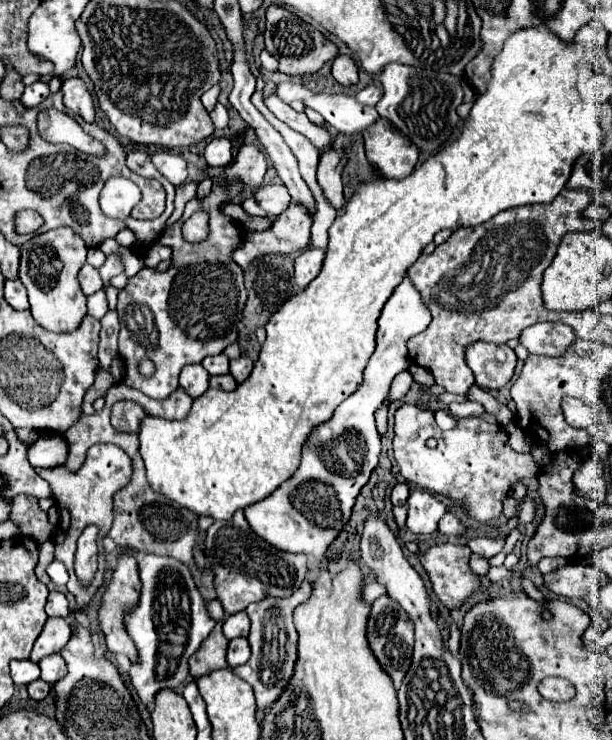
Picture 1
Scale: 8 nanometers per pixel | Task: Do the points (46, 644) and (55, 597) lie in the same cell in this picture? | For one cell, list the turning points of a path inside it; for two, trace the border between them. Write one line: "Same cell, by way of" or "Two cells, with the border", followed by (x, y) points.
Two cells, with the border (49, 617), (60, 617), (69, 620)

